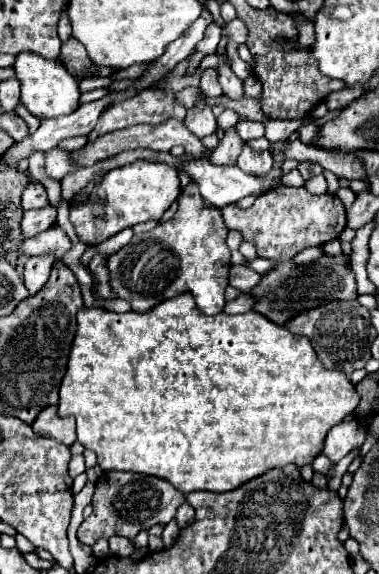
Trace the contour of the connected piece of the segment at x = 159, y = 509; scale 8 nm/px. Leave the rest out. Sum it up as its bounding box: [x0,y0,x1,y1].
[78,472,184,546]

